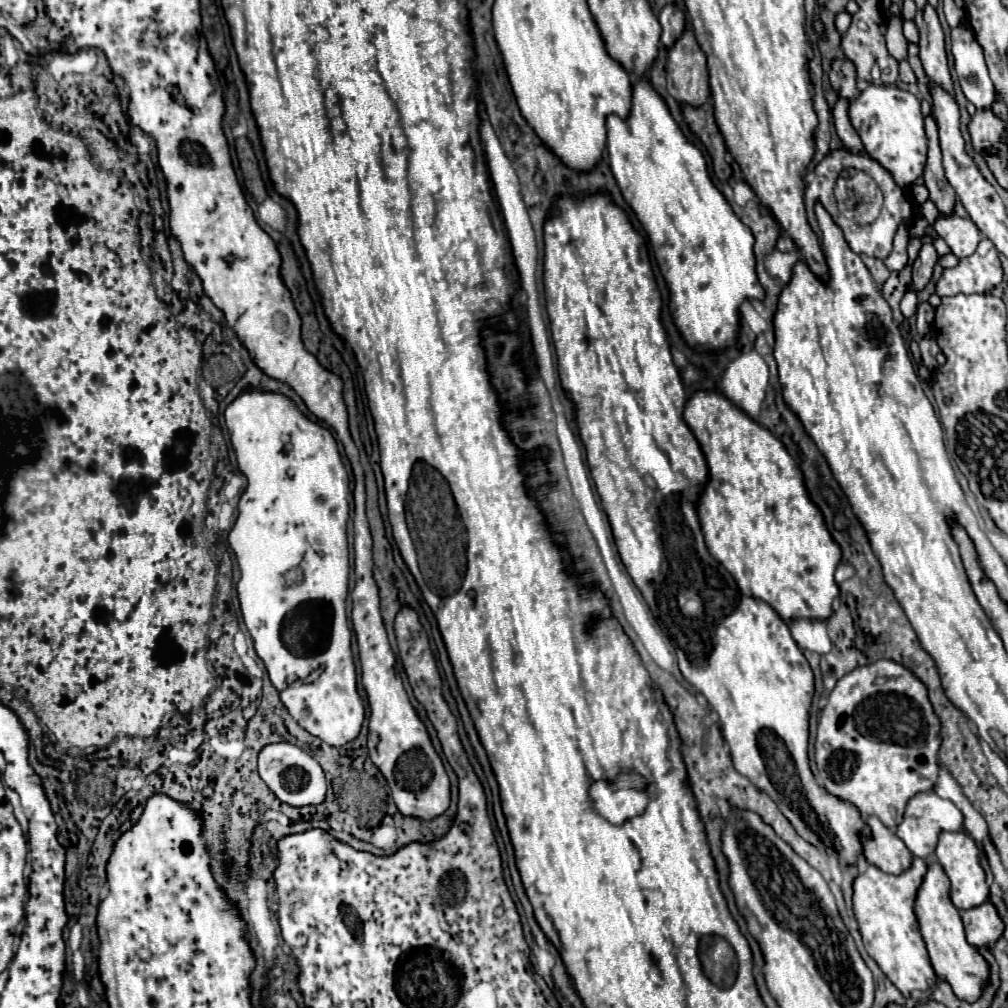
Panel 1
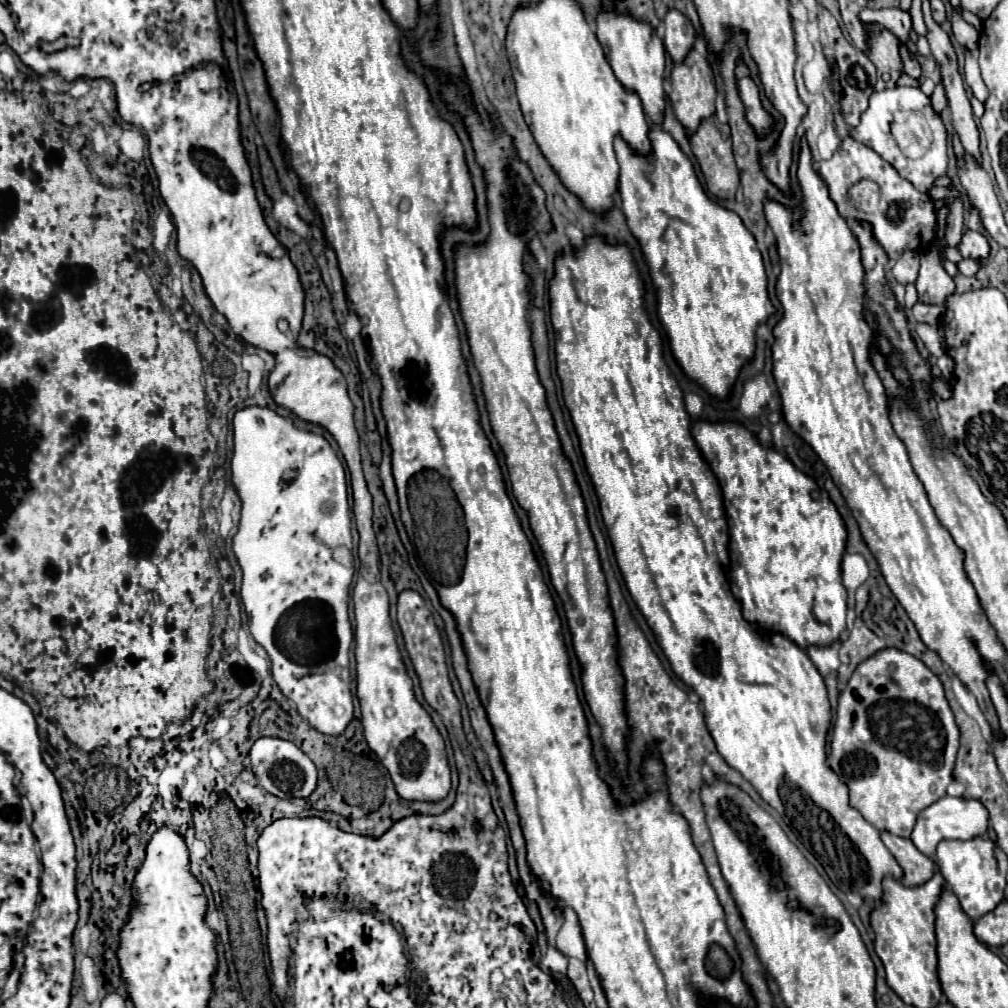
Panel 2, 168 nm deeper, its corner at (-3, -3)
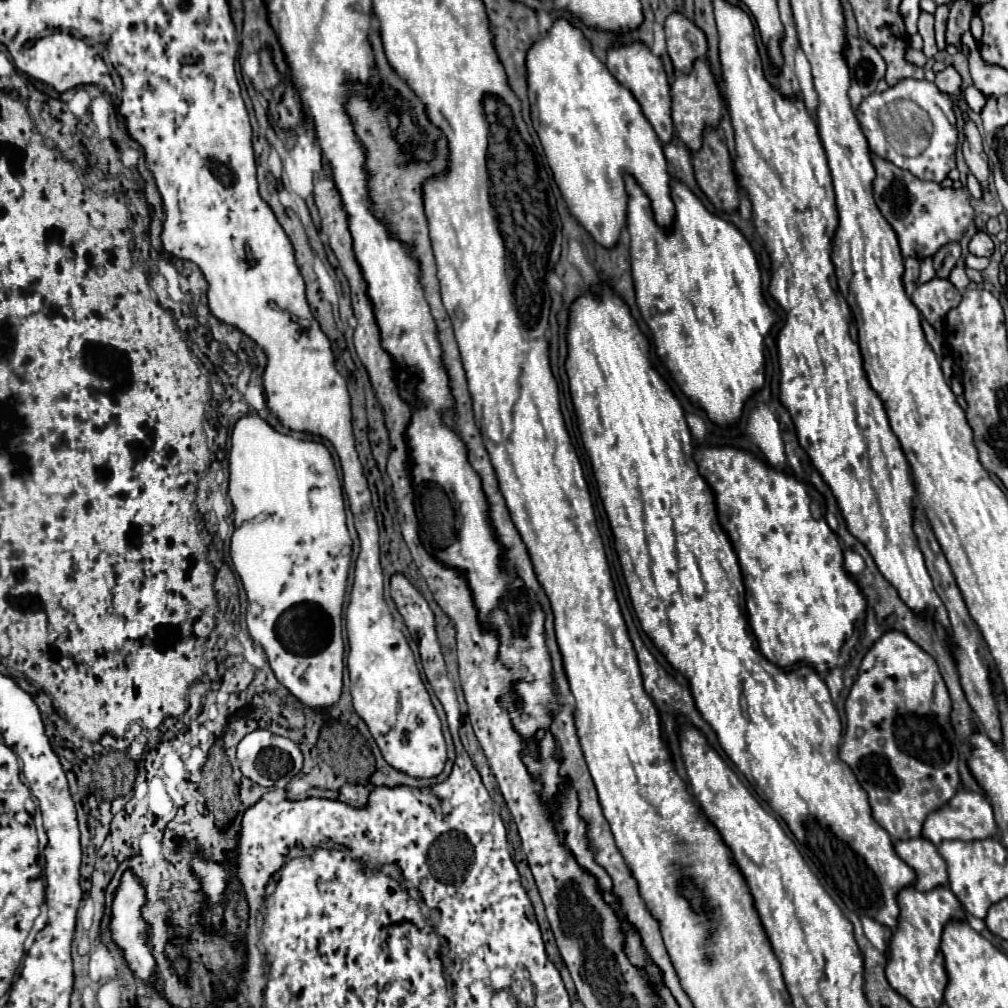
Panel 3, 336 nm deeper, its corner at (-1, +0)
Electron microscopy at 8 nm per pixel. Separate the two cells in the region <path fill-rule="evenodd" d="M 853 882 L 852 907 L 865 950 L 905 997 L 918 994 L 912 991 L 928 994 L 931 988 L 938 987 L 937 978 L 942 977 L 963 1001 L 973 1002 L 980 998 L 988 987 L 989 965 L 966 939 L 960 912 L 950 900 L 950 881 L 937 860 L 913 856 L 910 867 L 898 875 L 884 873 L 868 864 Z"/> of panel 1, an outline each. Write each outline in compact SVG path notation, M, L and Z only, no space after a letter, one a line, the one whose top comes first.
M913 856L910 867L898 875L884 873L868 864L852 885L854 918L865 950L905 997L918 994L912 991L928 994L931 988L938 987L937 975L930 964L914 913L914 900L927 870L926 862L925 859Z
M933 858L927 859L926 865L926 873L914 900L914 913L928 951L930 964L937 978L945 979L958 998L968 1002L977 1001L983 990L988 987L989 965L977 948L969 945L966 939L960 912L950 900L950 881L942 865Z

